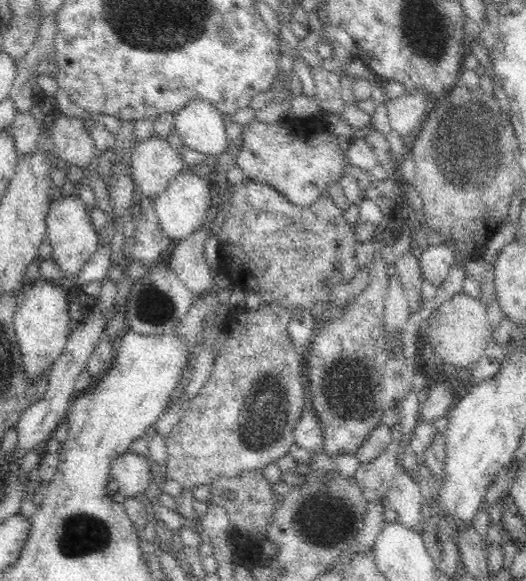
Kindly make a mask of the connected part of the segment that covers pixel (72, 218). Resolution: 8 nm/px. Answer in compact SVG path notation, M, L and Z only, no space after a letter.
M69 194L54 202L47 214L47 240L53 247L55 263L59 264L64 274L75 276L83 270L99 246L99 231L89 215L89 207L81 198Z

